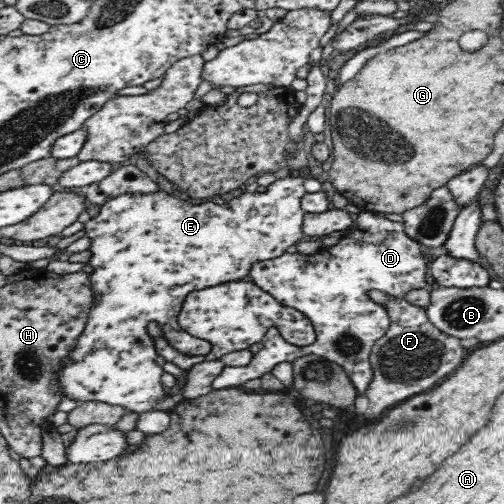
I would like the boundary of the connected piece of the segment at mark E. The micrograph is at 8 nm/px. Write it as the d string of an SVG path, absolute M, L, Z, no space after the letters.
M295 172L293 175L284 176L282 179L276 179L266 187L266 190L259 194L257 191L248 192L240 190L236 192L233 199L226 201L224 204L216 204L214 201L208 202L192 202L180 200L165 193L150 194L122 194L116 198L110 199L108 202L102 204L102 208L97 217L88 220L84 224L86 234L91 238L92 244L90 250L92 251L89 264L94 267L94 272L90 274L91 280L91 294L93 294L93 301L89 306L87 314L87 323L82 332L81 338L78 338L78 344L74 348L74 352L70 354L70 358L64 358L65 368L59 372L59 380L62 383L62 389L65 390L65 396L74 399L78 402L100 401L107 402L111 405L118 405L126 407L128 412L143 413L152 411L155 404L162 398L168 395L168 389L161 382L162 374L165 372L162 366L156 363L156 341L150 336L151 325L157 325L161 331L161 338L174 350L186 355L190 355L195 359L204 359L205 354L212 350L210 343L202 342L201 339L189 338L184 334L183 330L177 323L177 314L181 309L184 299L196 290L202 290L209 286L216 286L218 283L237 281L238 279L247 279L250 266L255 262L262 262L278 258L286 252L286 248L294 246L298 240L304 237L303 233L303 216L305 212L301 207L302 197L307 193L304 181L305 177Z

